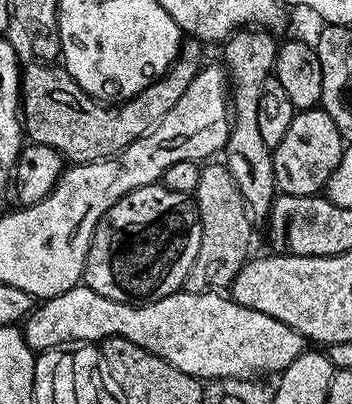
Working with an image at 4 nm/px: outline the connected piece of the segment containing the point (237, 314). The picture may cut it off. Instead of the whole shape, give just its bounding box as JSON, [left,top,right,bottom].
[22,282,306,382]

